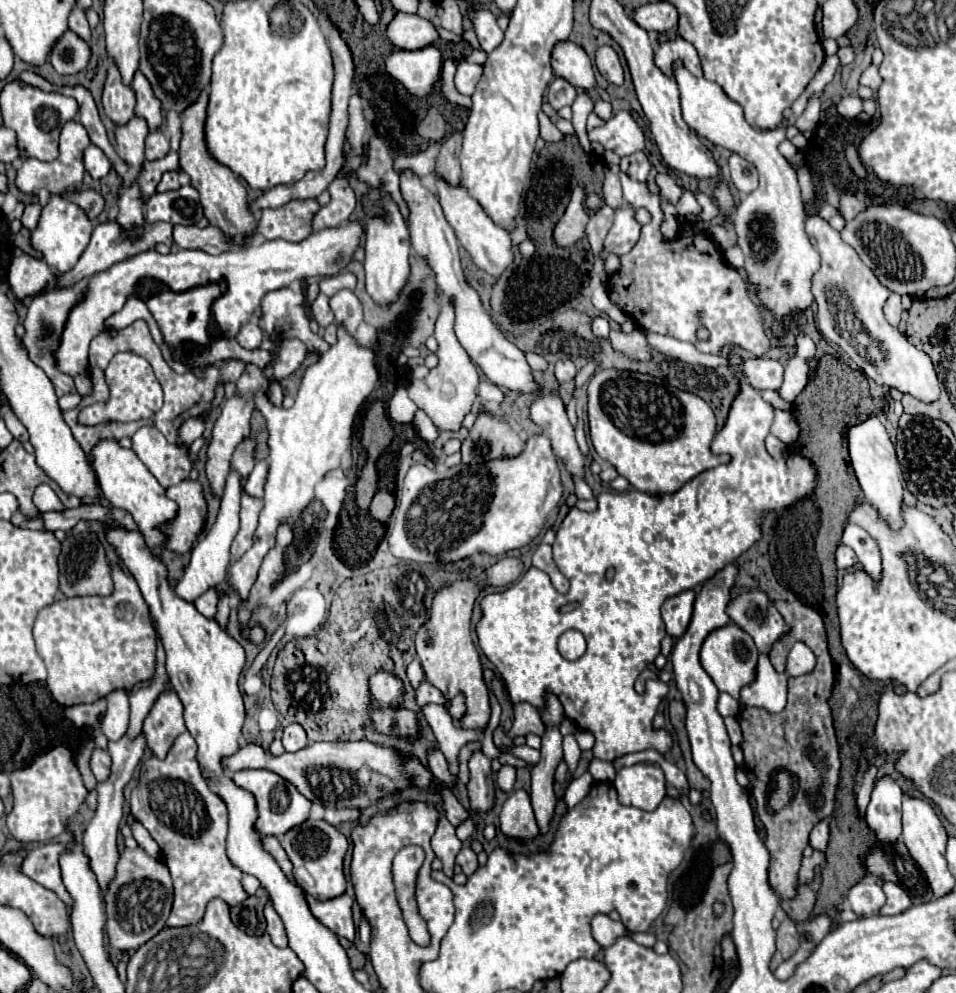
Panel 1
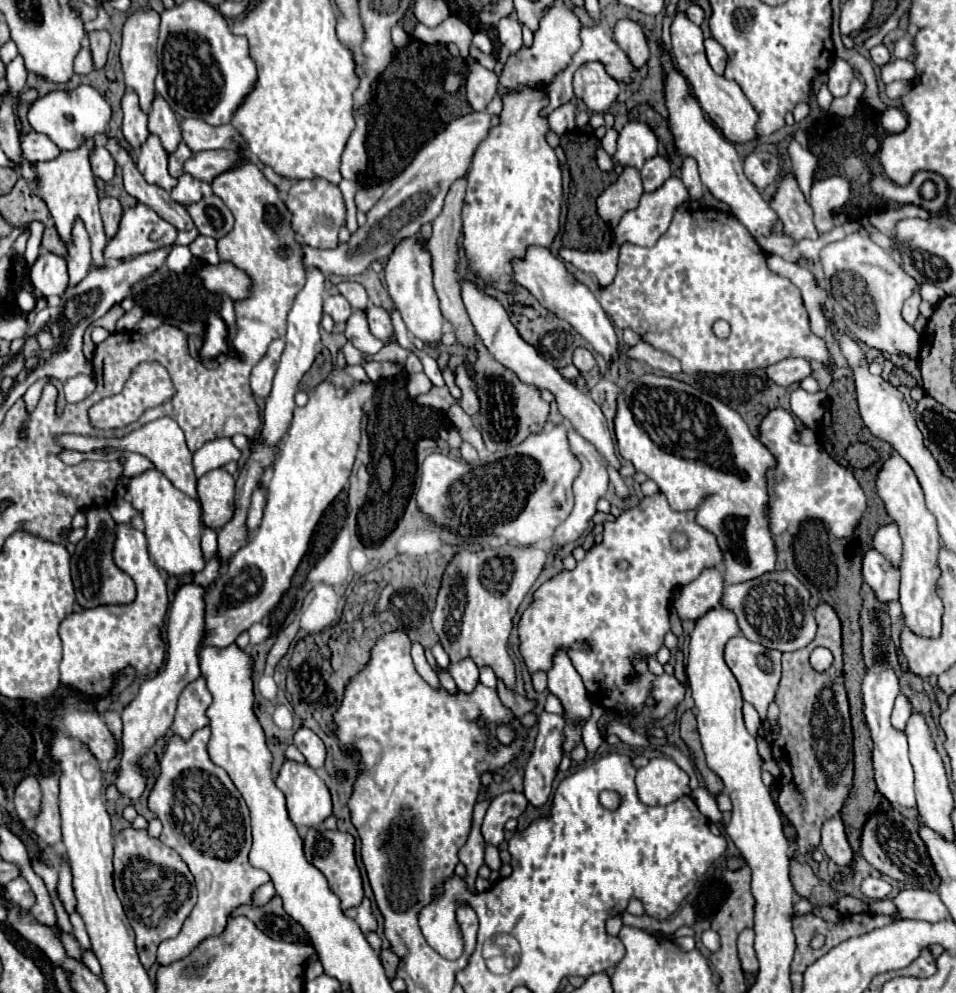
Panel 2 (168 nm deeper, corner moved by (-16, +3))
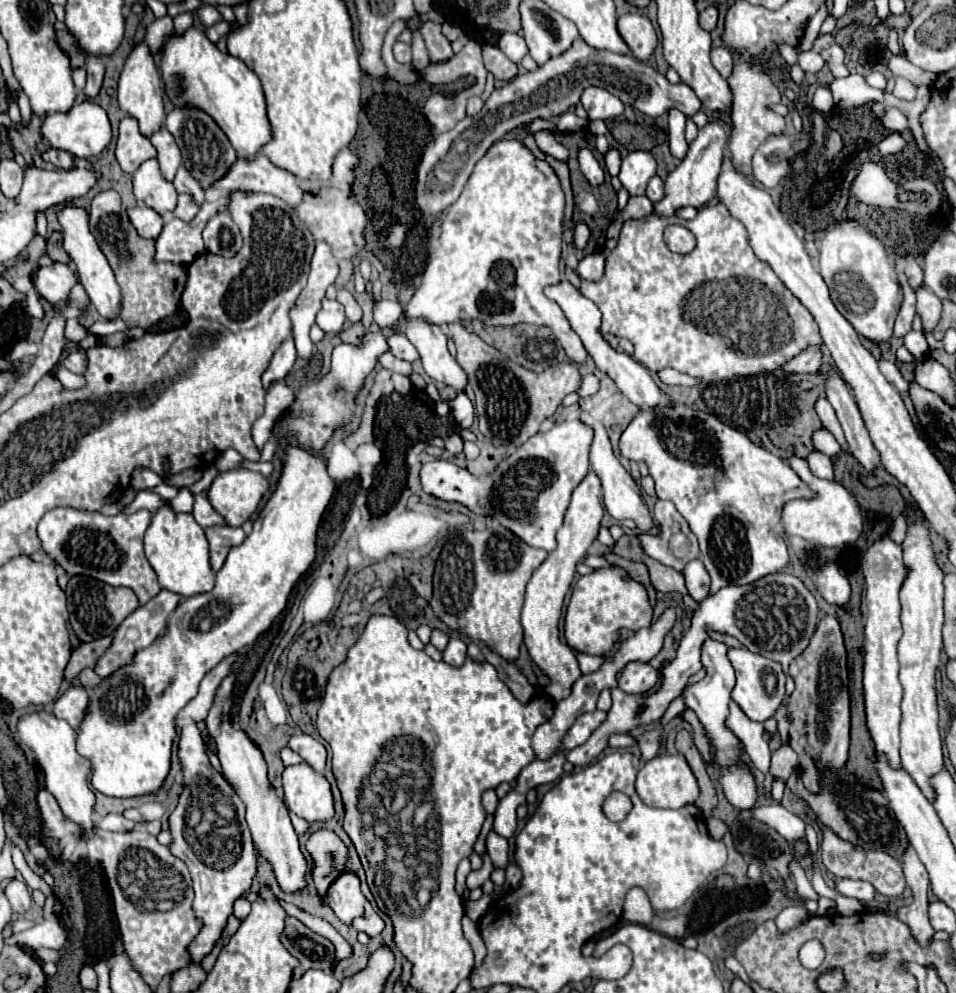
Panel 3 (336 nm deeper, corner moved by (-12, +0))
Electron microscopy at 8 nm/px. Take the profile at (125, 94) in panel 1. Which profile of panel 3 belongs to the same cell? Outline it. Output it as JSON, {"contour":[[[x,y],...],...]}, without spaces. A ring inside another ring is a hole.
{"contour":[[[124,116],[118,128],[118,142],[116,142],[116,158],[124,172],[136,172],[136,168],[156,156],[156,148],[144,134],[140,134],[138,122],[132,116]]]}

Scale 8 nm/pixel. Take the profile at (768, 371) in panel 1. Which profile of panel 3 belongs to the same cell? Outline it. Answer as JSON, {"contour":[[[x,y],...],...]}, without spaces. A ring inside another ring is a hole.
{"contour":[[[816,348],[798,354],[788,364],[782,366],[782,370],[788,374],[816,374],[818,368],[820,368],[820,352]]]}

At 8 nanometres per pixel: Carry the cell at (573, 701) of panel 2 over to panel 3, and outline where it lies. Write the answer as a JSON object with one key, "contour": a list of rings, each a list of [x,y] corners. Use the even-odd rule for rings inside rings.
{"contour":[[[592,470],[586,474],[586,478],[576,486],[572,492],[572,500],[564,518],[562,528],[556,534],[558,546],[554,552],[548,554],[548,558],[540,564],[540,568],[532,574],[526,590],[526,602],[522,608],[522,628],[524,628],[524,644],[528,648],[528,654],[536,662],[536,666],[550,678],[550,690],[546,692],[554,702],[568,698],[572,692],[574,682],[582,676],[578,668],[578,660],[568,644],[560,642],[558,636],[558,620],[562,616],[562,602],[570,588],[574,568],[586,554],[588,546],[598,534],[600,520],[604,514],[604,504],[600,502],[600,478],[592,474]]]}

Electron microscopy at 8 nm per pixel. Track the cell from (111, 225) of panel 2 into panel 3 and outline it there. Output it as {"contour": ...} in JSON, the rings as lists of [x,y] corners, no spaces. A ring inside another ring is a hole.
{"contour":[[[114,190],[100,192],[92,200],[90,208],[90,230],[98,240],[100,250],[108,258],[118,286],[122,290],[122,320],[128,328],[140,326],[150,328],[160,318],[170,316],[176,312],[176,306],[180,302],[180,294],[186,284],[186,268],[184,264],[172,264],[172,262],[152,262],[154,258],[154,242],[144,240],[136,234],[134,226],[130,224],[126,210],[120,206],[120,196]]]}

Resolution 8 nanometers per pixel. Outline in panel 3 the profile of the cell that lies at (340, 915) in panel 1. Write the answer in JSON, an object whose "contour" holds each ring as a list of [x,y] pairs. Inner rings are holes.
{"contour":[[[366,904],[364,916],[362,916],[362,918],[354,918],[352,928],[362,930],[362,932],[366,932],[368,936],[374,938],[374,936],[378,936],[378,934],[384,930],[384,922],[382,922],[382,918],[372,910],[372,906]]]}

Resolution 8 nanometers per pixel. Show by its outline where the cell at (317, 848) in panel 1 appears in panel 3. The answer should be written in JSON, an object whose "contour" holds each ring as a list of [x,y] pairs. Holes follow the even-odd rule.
{"contour":[[[346,866],[338,874],[336,882],[332,882],[332,886],[328,888],[328,902],[336,916],[346,924],[350,924],[356,916],[364,914],[366,898],[360,892],[360,880],[350,866]]]}

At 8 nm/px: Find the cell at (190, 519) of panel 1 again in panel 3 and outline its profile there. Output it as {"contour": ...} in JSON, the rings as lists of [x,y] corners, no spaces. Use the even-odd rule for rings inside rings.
{"contour":[[[238,468],[220,472],[206,496],[228,526],[242,526],[256,512],[266,490],[268,480],[260,472]]]}

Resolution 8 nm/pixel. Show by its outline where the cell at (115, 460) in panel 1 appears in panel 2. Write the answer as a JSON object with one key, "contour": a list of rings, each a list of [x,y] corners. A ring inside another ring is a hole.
{"contour":[[[156,469],[130,479],[128,499],[144,517],[144,533],[148,539],[148,551],[150,551],[152,561],[160,569],[164,569],[170,577],[176,577],[176,579],[204,569],[206,561],[200,549],[200,537],[202,537],[200,505],[196,499],[178,491]]]}

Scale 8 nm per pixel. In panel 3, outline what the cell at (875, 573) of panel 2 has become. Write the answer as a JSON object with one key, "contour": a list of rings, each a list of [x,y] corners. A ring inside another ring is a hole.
{"contour":[[[890,538],[874,542],[864,558],[862,572],[866,580],[866,624],[864,624],[864,706],[866,706],[866,726],[874,740],[876,752],[888,758],[890,766],[900,766],[900,702],[902,686],[898,680],[898,656],[896,646],[902,638],[900,628],[900,600],[898,592],[906,578],[906,566],[902,562],[900,544]]]}

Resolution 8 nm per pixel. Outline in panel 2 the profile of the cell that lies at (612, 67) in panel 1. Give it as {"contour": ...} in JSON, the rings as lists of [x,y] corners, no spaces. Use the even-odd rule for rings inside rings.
{"contour":[[[620,19],[614,27],[614,39],[620,43],[622,51],[636,63],[636,69],[640,69],[648,57],[650,57],[650,47],[646,39],[646,31],[638,21],[632,19]]]}

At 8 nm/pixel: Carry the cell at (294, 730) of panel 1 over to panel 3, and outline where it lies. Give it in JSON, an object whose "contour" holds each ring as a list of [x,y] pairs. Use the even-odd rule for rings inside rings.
{"contour":[[[300,732],[300,734],[294,734],[290,738],[290,744],[288,746],[294,752],[298,752],[318,774],[324,772],[324,766],[326,766],[326,750],[324,750],[324,746],[318,740],[314,740],[312,736]]]}

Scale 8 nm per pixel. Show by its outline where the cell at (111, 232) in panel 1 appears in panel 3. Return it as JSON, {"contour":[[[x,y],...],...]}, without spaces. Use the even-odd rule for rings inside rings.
{"contour":[[[144,204],[130,208],[128,218],[130,218],[132,226],[136,228],[136,232],[146,240],[156,240],[160,236],[162,226],[164,226],[162,216],[156,214],[156,210],[152,210],[152,208],[144,206]]]}

